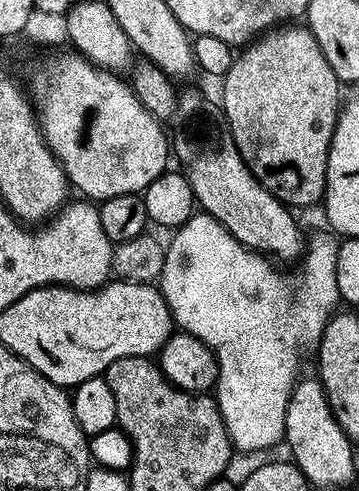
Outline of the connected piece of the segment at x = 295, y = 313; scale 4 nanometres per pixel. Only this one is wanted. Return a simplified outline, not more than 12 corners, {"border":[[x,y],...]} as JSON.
{"border":[[210,215],[166,244],[175,327],[216,355],[237,453],[284,440],[341,303],[337,241],[291,282]]}

